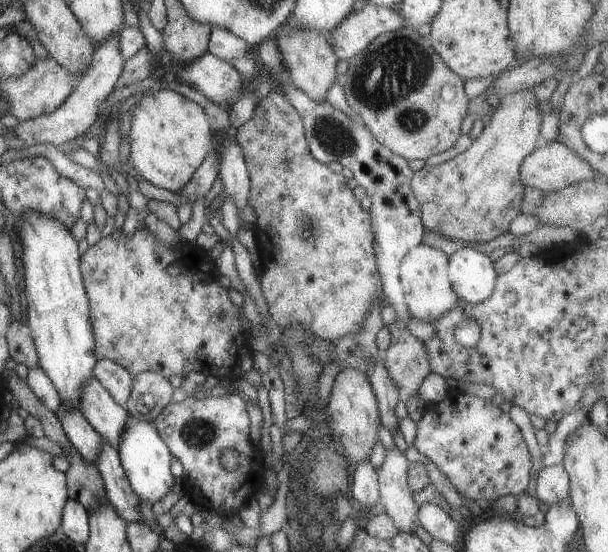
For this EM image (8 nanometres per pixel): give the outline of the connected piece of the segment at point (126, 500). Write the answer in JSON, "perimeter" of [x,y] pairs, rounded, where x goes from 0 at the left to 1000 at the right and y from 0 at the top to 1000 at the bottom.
{"perimeter":[[[164,795],[163,801],[164,821],[158,826],[155,842],[169,868],[173,900],[209,947],[230,944],[227,929],[230,904],[214,882],[192,815],[174,797]]]}

